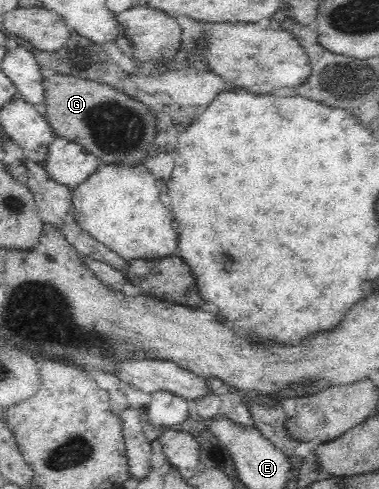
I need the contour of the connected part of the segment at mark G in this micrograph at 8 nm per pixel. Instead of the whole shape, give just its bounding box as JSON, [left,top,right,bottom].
[39,73,156,165]

